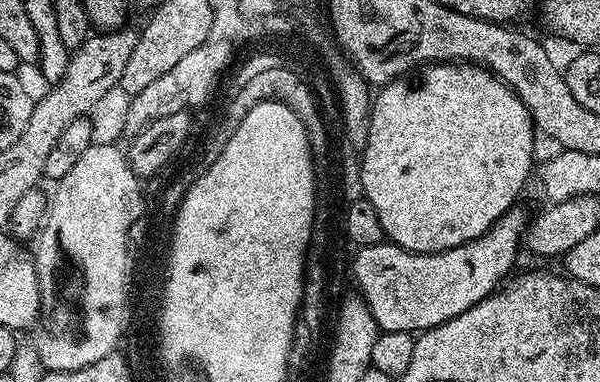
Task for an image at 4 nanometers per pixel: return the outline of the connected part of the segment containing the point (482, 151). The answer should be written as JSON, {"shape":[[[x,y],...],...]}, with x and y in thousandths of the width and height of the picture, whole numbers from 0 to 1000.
{"shape":[[[717,165],[700,183],[702,223],[687,223],[682,207],[663,207],[637,223],[627,236],[618,264],[615,298],[615,351],[605,393],[605,419],[600,424],[602,505],[607,524],[625,542],[625,563],[632,563],[632,584],[638,584],[643,623],[653,639],[672,647],[687,662],[730,662],[752,647],[765,647],[785,626],[798,626],[798,615],[813,610],[815,597],[848,547],[863,534],[862,513],[875,495],[875,482],[885,474],[892,442],[888,421],[888,359],[892,330],[888,304],[878,280],[858,249],[858,238],[805,170],[780,165]]]}

